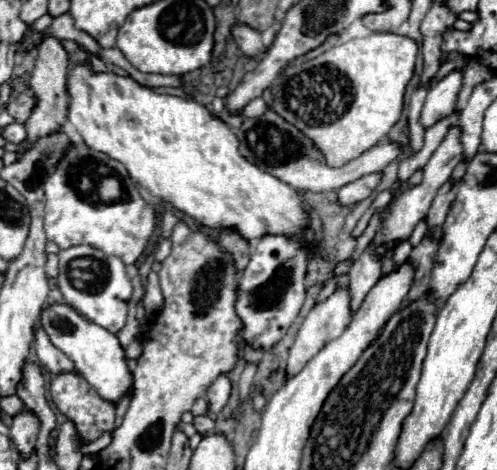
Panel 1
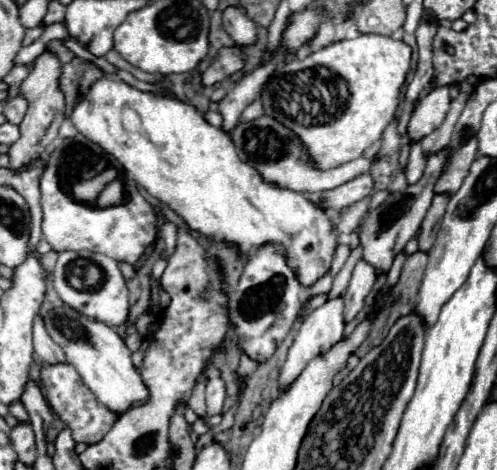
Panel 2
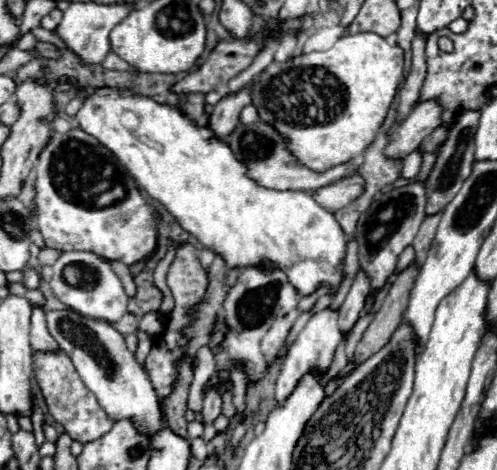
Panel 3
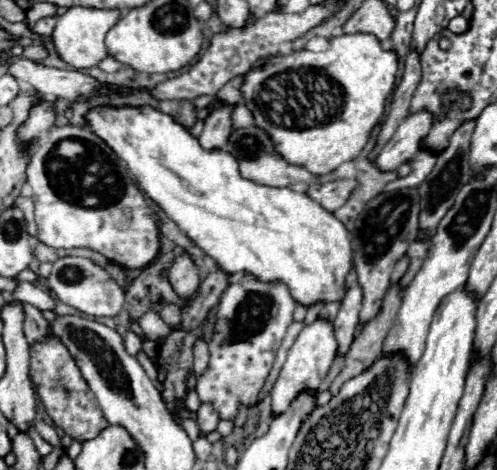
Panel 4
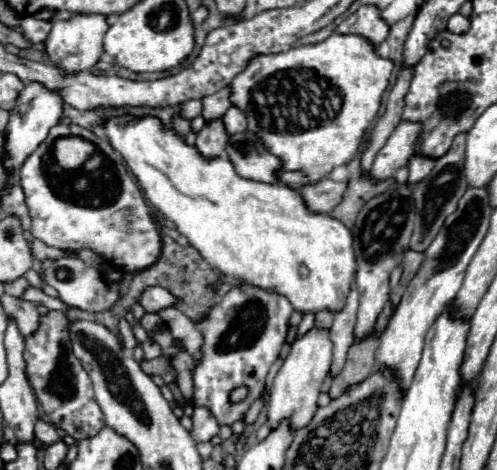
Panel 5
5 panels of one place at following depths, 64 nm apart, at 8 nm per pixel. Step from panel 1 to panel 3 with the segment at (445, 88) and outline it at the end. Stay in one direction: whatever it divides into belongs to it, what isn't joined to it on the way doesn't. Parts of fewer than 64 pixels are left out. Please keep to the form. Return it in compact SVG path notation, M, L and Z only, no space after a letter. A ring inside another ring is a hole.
M440 100L418 102L404 120L404 124L398 128L390 146L386 148L386 156L404 158L412 150L418 150L420 142L442 124L442 112L444 106L440 104Z

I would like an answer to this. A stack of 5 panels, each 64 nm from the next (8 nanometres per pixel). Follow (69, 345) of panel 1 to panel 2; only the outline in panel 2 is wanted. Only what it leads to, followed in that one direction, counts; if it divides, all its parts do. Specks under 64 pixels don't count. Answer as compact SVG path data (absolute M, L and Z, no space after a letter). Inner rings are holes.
M68 306L50 310L44 316L44 324L46 324L46 330L52 336L52 340L56 344L60 344L62 350L66 352L68 362L82 376L84 384L114 414L124 414L130 406L142 404L148 398L148 390L130 360L132 354L114 328L110 328L102 322L90 320L86 316L80 316L80 312L76 312L74 308L68 308Z

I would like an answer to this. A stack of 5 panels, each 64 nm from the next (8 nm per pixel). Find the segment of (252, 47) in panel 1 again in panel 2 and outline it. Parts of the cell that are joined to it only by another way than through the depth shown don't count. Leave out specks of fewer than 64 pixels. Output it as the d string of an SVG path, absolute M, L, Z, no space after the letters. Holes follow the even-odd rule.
M226 8L222 22L224 22L224 30L230 34L230 38L236 42L236 46L246 48L256 42L258 28L246 16L246 12L242 8Z

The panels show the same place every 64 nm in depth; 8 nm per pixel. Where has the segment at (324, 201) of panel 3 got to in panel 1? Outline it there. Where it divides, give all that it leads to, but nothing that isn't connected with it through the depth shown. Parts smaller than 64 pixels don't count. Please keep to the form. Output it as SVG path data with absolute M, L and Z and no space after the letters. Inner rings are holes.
M374 172L374 174L362 176L362 178L346 184L346 186L342 186L342 188L338 190L338 200L340 200L340 204L342 204L342 206L348 206L348 204L358 204L358 202L362 202L364 198L368 198L368 196L374 194L374 190L378 188L380 180L382 180L382 174L380 174L380 172Z

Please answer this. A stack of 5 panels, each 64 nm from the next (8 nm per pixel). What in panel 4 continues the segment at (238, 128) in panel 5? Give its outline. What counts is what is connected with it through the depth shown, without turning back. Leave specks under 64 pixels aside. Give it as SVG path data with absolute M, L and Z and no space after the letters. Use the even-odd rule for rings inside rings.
M238 104L234 108L232 122L234 122L234 128L248 128L248 126L252 126L252 112L248 112L248 108L244 104Z

